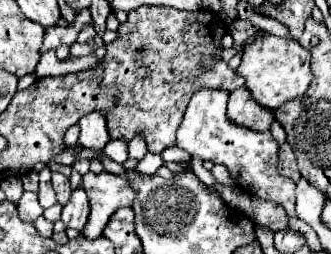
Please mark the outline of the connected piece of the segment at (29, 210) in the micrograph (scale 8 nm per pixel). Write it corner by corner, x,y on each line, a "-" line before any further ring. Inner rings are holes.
24,192
18,202
18,214
24,222
34,222
42,216
42,206
38,204
38,196
34,192

